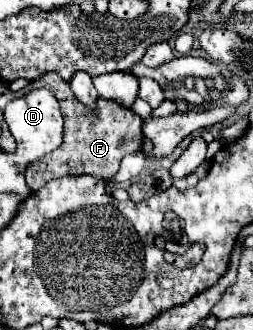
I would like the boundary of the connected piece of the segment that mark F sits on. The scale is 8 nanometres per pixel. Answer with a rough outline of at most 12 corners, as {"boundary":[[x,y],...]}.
{"boundary":[[56,72],[58,150],[26,166],[30,190],[62,176],[116,176],[140,150],[142,118],[101,97],[90,110]]}

